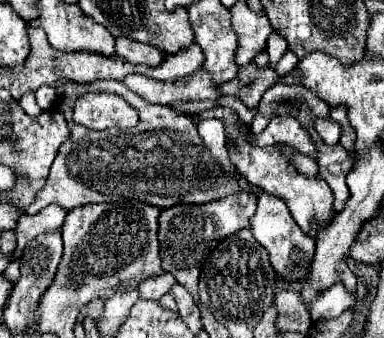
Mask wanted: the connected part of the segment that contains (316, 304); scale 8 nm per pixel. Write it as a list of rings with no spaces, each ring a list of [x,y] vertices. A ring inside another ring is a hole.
[[[338,282],[338,284],[332,284],[326,292],[318,294],[316,300],[308,304],[308,312],[312,320],[318,322],[326,318],[338,318],[342,312],[354,308],[354,304],[356,304],[356,296]]]

